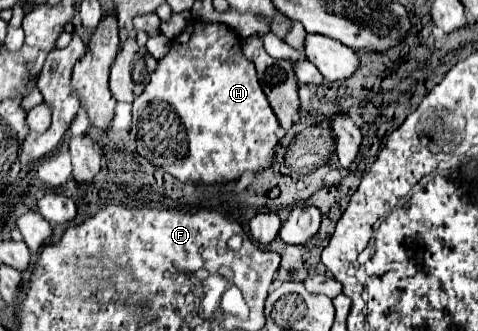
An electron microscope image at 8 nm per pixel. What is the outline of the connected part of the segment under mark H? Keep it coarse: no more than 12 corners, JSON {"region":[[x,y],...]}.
{"region":[[225,24],[171,40],[133,100],[181,182],[267,168],[279,122]]}

